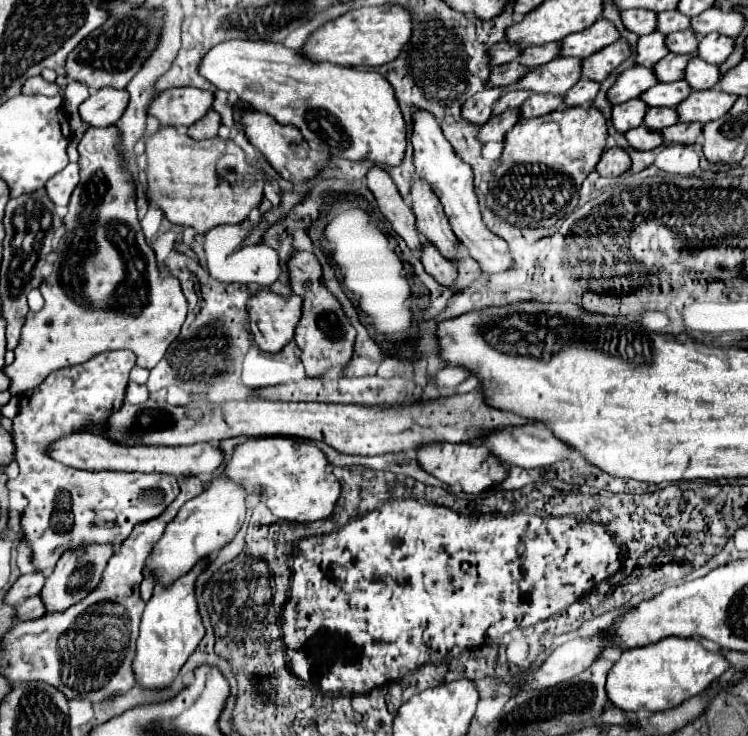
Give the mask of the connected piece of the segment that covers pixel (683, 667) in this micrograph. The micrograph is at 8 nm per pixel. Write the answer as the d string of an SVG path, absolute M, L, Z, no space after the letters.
M669 636L645 648L625 650L609 672L607 694L613 704L627 712L665 712L705 692L727 670L731 670L731 664L721 652L707 650L695 638Z

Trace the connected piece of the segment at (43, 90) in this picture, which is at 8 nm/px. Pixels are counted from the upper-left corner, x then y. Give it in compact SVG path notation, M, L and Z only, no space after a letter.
M33 76L29 78L23 88L21 88L21 94L43 94L43 96L57 96L61 94L61 88L57 84L49 84L45 82L41 76Z

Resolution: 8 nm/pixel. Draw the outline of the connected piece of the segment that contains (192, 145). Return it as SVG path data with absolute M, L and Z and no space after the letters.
M161 128L145 138L145 174L147 174L147 200L149 204L161 208L165 218L177 226L189 226L203 234L205 230L219 224L239 224L243 222L251 208L257 208L263 198L263 176L259 176L245 160L245 152L231 140L193 140L187 134L179 134L175 128Z

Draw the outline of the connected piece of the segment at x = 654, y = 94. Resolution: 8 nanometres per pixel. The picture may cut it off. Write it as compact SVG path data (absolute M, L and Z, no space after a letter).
M669 82L669 84L655 84L649 90L645 90L639 98L649 108L675 108L677 102L683 102L689 96L689 86L685 82Z

